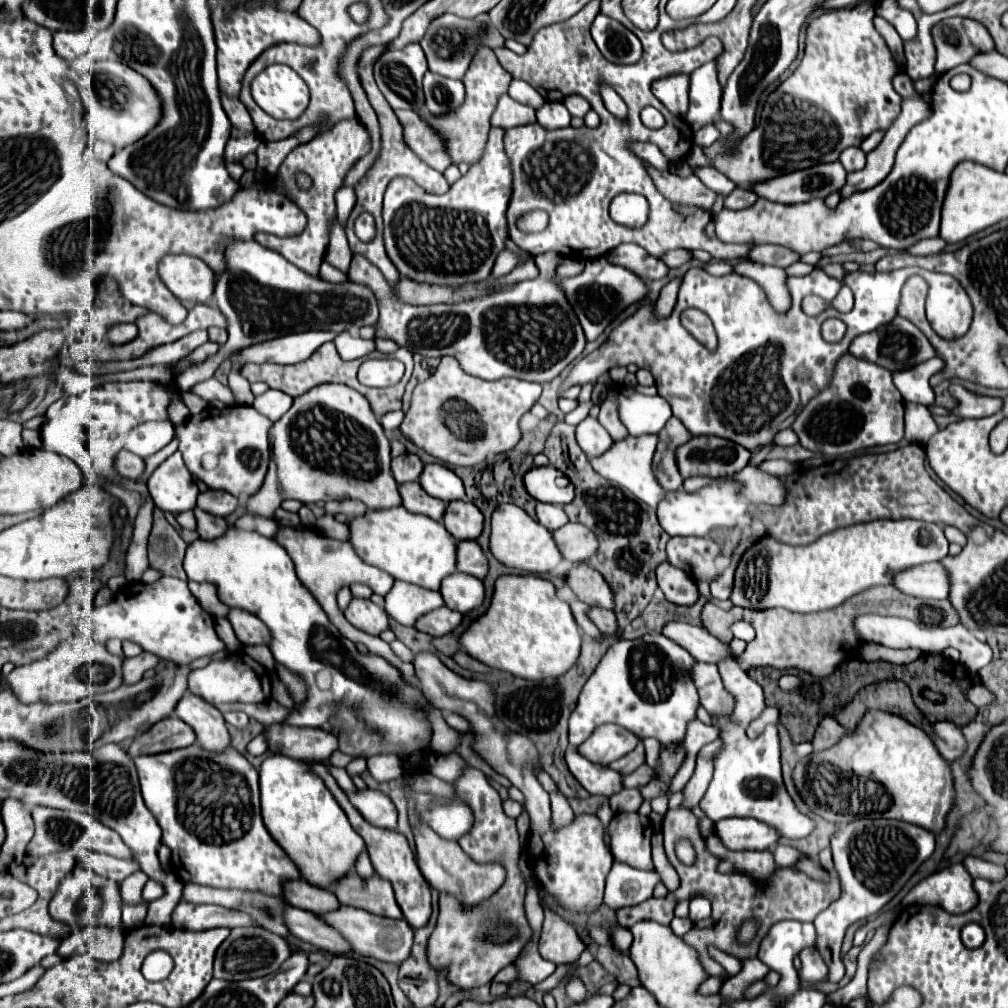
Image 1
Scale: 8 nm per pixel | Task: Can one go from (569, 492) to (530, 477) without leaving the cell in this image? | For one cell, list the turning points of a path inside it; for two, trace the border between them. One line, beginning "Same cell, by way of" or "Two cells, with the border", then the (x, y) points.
Same cell, by way of (567, 495)

